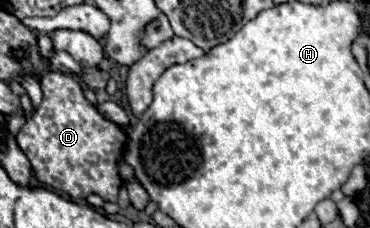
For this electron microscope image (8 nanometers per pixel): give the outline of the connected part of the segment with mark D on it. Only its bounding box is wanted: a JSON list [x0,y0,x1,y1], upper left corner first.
[16,70,128,202]

